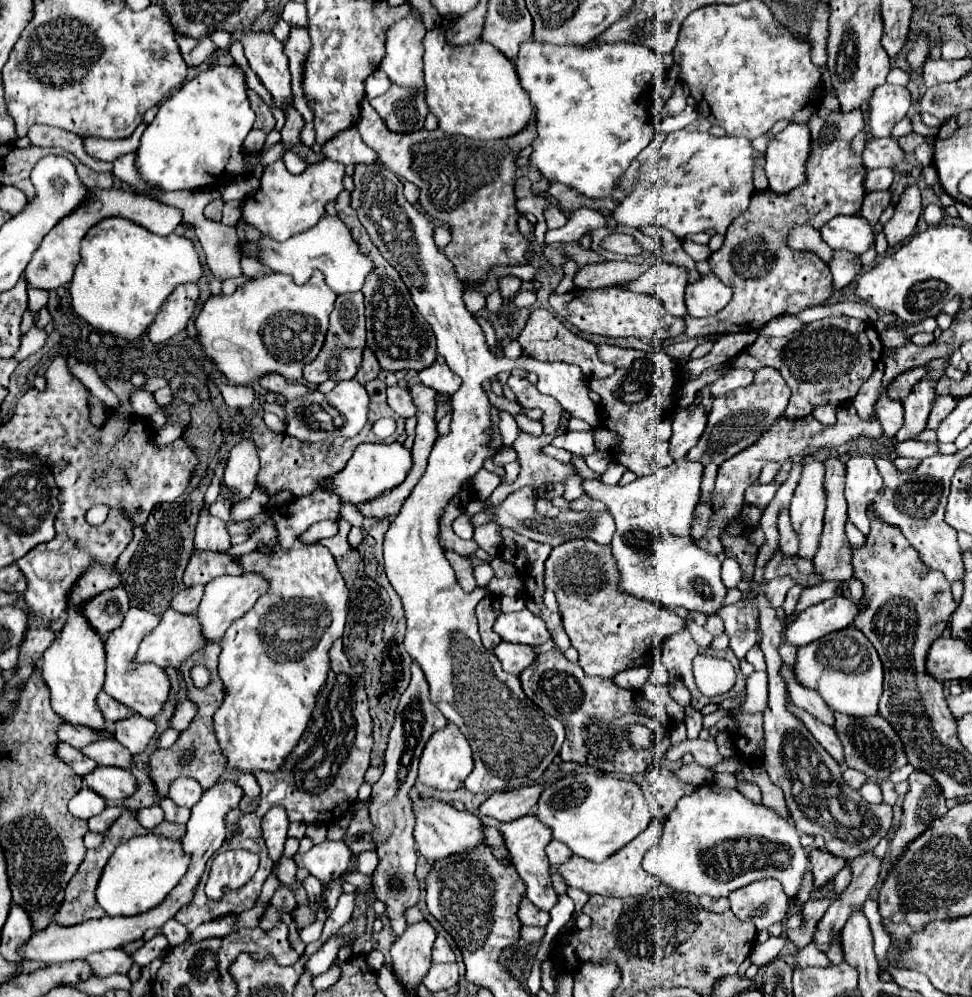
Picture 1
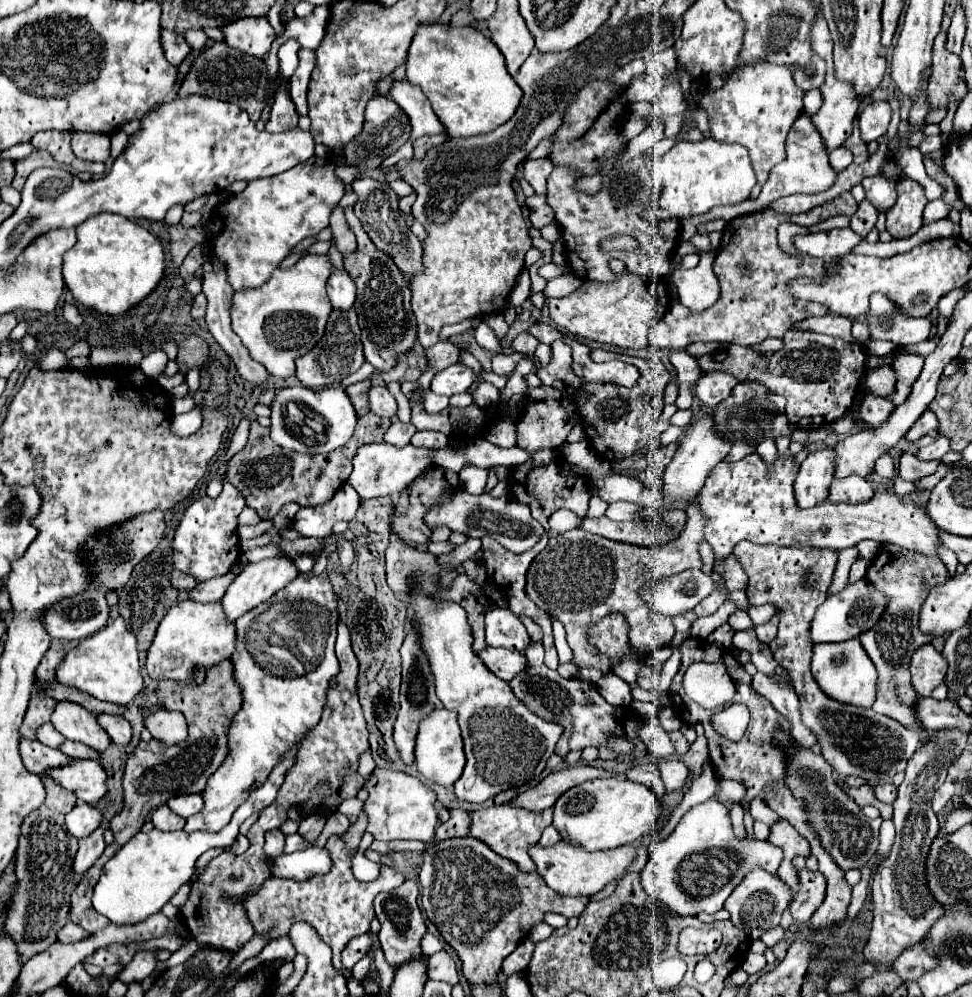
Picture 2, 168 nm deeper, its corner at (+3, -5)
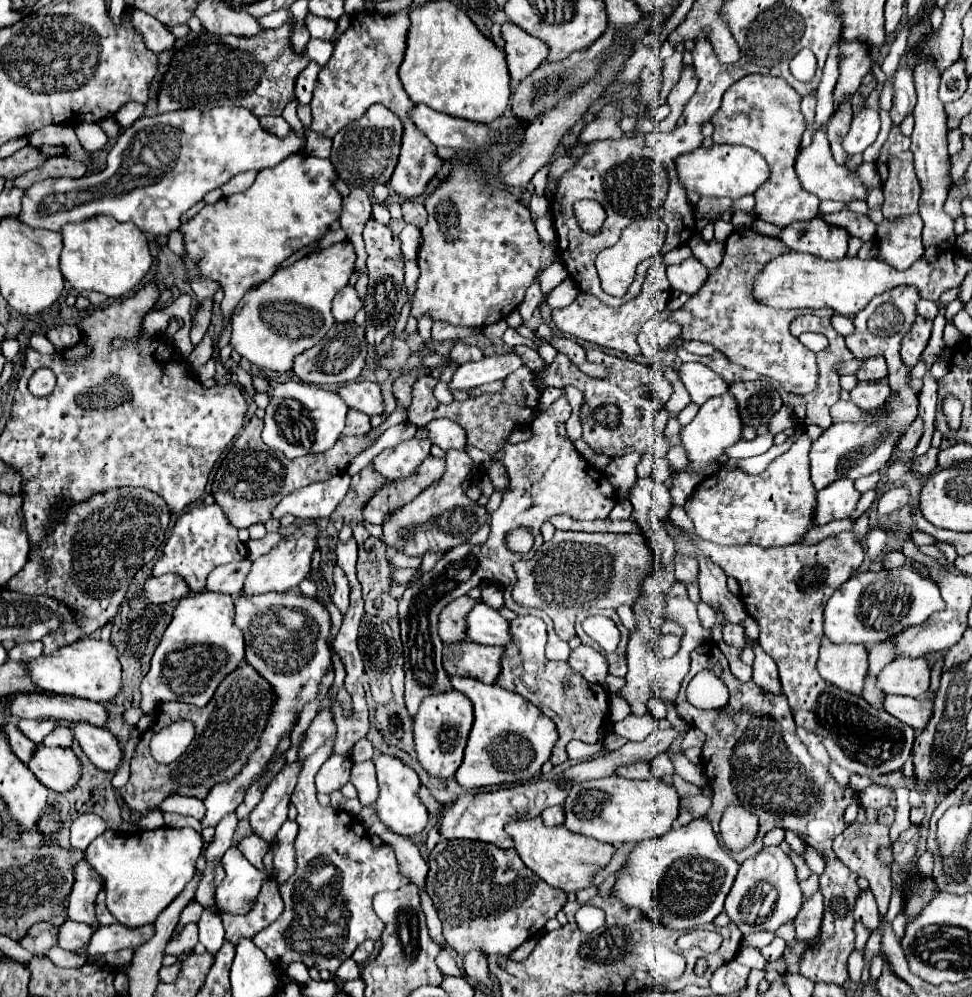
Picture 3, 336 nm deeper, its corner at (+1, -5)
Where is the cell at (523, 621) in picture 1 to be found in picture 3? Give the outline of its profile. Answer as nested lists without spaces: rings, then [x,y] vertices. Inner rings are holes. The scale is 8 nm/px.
[[[478,601],[466,617],[468,637],[474,643],[506,647],[510,643],[510,623],[492,607]]]

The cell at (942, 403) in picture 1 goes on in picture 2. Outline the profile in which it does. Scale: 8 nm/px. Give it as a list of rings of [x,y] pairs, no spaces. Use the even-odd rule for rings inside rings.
[[[924,411],[922,413],[922,417],[912,425],[912,429],[904,435],[908,441],[918,441],[920,437],[924,437],[924,435],[930,435],[930,433],[934,433],[936,431],[936,425],[938,425],[938,421],[936,421],[936,415],[932,413],[932,411]]]

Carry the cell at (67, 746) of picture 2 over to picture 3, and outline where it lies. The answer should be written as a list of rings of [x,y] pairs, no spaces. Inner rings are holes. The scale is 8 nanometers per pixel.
[[[58,725],[46,739],[44,739],[44,745],[50,745],[50,747],[70,747],[72,741],[70,741],[70,729],[66,725]]]

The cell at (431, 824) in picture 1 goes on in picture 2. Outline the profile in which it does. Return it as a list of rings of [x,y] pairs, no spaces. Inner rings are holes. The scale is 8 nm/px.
[[[374,769],[364,785],[368,789],[369,797],[364,802],[364,811],[368,813],[368,829],[376,839],[418,839],[426,843],[438,843],[434,841],[434,831],[438,827],[438,815],[436,815],[436,795],[432,789],[428,789],[418,777],[412,777],[402,771],[392,771],[392,769]]]

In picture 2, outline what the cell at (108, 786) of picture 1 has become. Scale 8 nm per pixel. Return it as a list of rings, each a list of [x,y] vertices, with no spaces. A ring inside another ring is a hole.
[[[74,759],[68,765],[48,769],[44,775],[52,777],[64,789],[72,791],[84,803],[96,803],[106,795],[106,773],[98,761]]]

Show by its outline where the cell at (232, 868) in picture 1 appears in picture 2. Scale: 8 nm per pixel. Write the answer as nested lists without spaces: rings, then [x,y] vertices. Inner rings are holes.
[[[332,835],[326,843],[326,849],[332,859],[332,869],[324,875],[314,875],[308,881],[294,881],[294,879],[268,879],[256,895],[252,895],[246,901],[248,917],[254,921],[254,929],[260,935],[268,935],[268,939],[276,939],[282,935],[288,935],[290,927],[296,921],[306,921],[314,925],[318,937],[330,945],[332,949],[332,967],[346,977],[346,981],[352,979],[350,969],[346,969],[340,961],[340,951],[346,947],[346,943],[358,935],[364,935],[370,931],[370,923],[374,919],[374,907],[372,901],[380,891],[396,889],[400,887],[406,877],[402,871],[382,865],[378,879],[370,883],[362,883],[352,875],[350,855],[346,849],[346,843],[342,841],[342,835]]]

